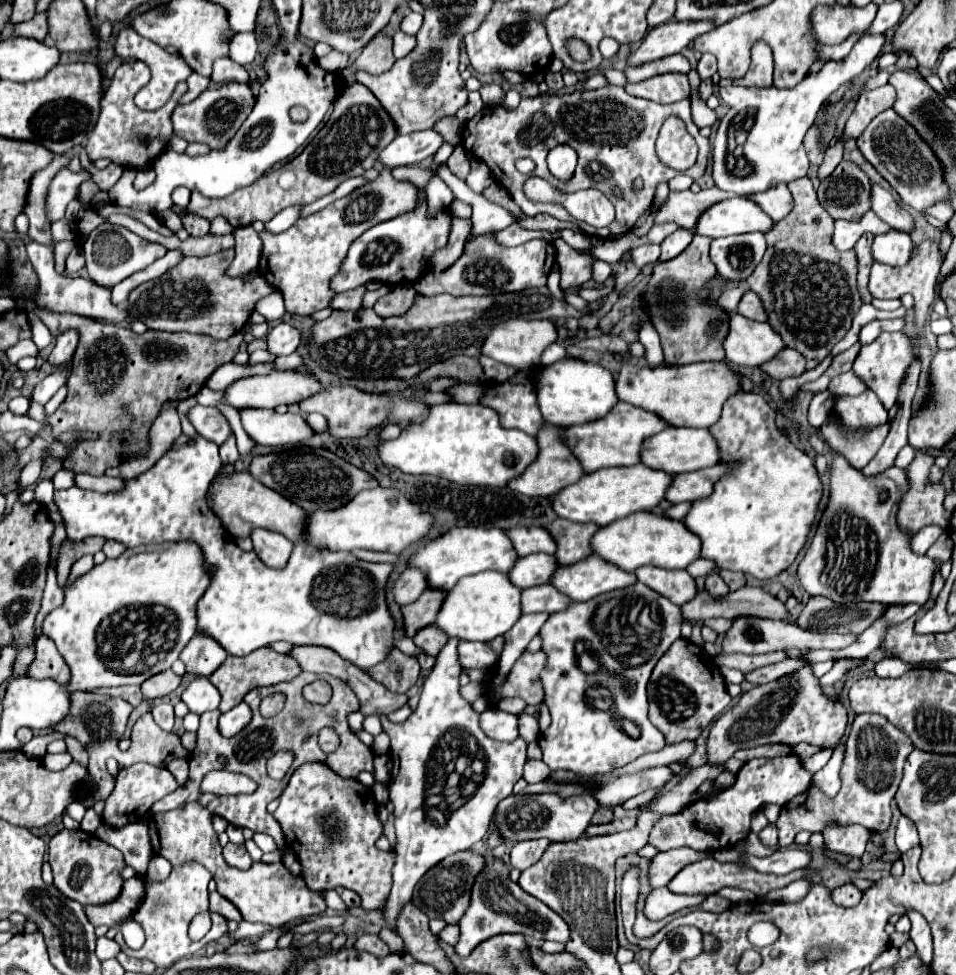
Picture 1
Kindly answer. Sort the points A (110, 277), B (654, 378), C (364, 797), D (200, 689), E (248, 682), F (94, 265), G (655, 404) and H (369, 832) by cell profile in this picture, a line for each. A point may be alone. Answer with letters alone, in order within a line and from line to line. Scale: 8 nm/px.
A F
B G
C H
D
E

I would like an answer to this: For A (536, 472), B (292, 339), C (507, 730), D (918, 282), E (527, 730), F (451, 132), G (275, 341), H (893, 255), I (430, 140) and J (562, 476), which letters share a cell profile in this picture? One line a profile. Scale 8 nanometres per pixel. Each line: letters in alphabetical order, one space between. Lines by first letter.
A J
B G
C
D
E
F
H
I

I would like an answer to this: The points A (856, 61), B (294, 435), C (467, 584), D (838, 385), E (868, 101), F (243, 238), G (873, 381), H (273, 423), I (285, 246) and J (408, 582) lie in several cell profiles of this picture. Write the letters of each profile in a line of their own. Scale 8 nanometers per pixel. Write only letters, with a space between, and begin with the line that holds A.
A
B H
C
D
E
F
G
I
J

